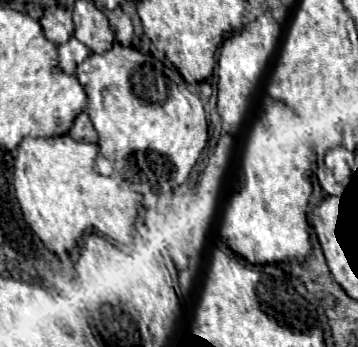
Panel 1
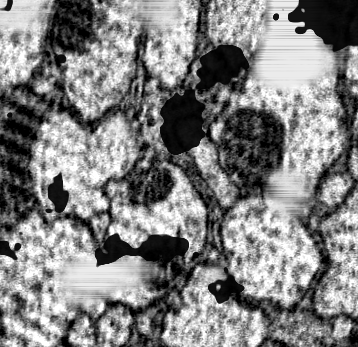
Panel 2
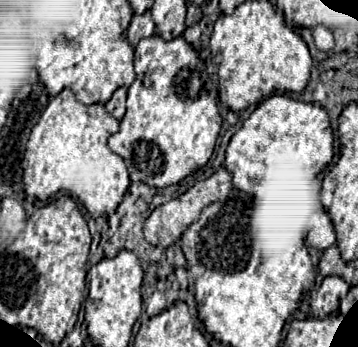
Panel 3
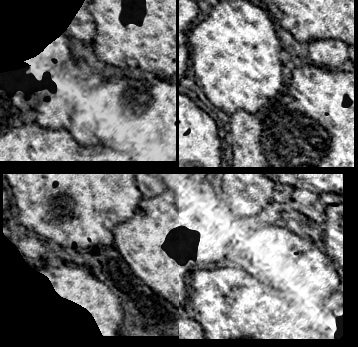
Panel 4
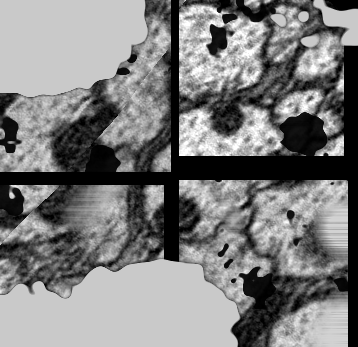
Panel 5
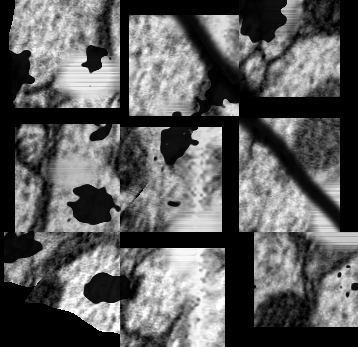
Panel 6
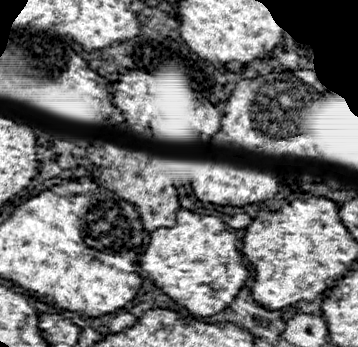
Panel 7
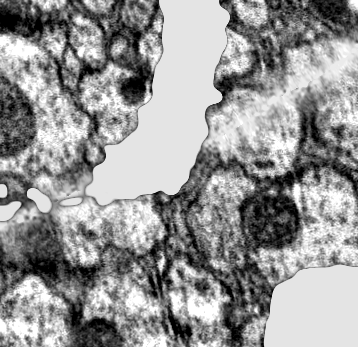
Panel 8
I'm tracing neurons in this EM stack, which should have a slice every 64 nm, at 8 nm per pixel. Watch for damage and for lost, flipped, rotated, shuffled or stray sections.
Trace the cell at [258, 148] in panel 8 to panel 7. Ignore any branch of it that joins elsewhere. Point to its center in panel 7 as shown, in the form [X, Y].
[193, 261]

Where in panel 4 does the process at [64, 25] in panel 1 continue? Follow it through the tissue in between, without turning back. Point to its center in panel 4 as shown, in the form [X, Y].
[51, 112]

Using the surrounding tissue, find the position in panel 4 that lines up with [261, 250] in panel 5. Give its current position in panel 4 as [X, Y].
[127, 217]

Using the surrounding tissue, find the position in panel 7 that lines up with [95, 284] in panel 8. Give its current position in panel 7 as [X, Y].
[97, 86]

